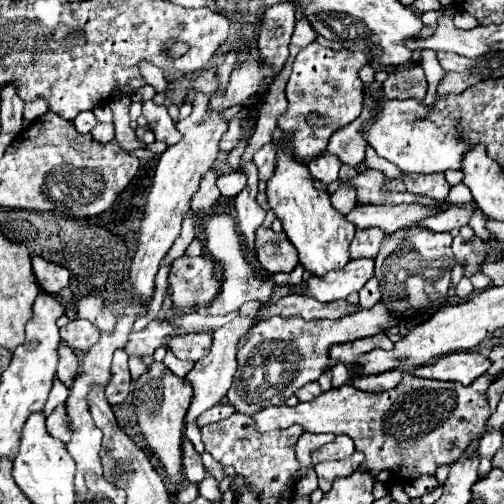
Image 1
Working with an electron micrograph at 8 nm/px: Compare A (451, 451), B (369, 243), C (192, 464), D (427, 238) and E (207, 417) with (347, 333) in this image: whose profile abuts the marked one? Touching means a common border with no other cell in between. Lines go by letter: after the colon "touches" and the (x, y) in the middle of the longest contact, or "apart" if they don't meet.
A: touches (267, 407)
B: apart
C: apart
D: touches (388, 309)
E: touches (231, 404)

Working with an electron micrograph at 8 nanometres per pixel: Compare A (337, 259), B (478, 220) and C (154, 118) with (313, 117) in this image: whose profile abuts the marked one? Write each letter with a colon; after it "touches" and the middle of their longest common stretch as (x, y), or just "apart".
A: touches (292, 151)
B: apart
C: apart

